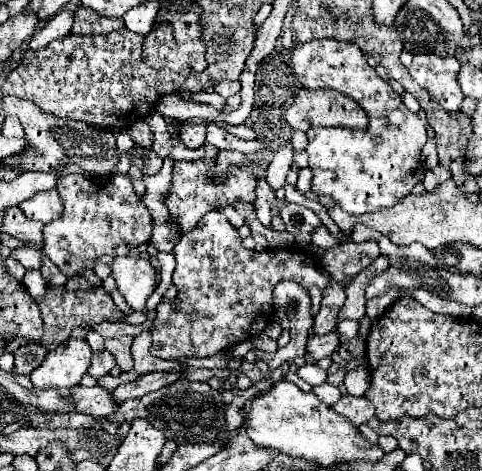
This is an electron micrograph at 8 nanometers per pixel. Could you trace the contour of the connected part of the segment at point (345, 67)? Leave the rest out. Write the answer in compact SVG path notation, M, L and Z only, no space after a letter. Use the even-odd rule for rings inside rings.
M325 39L295 45L287 61L293 77L305 89L337 89L349 95L369 115L369 127L311 127L307 131L309 167L315 173L311 191L317 195L331 195L347 213L389 209L393 203L407 197L425 177L421 149L427 143L427 115L425 111L409 111L393 87L383 81L371 65L367 65L357 45L337 41L339 61L333 61L333 53L321 49L321 41Z

